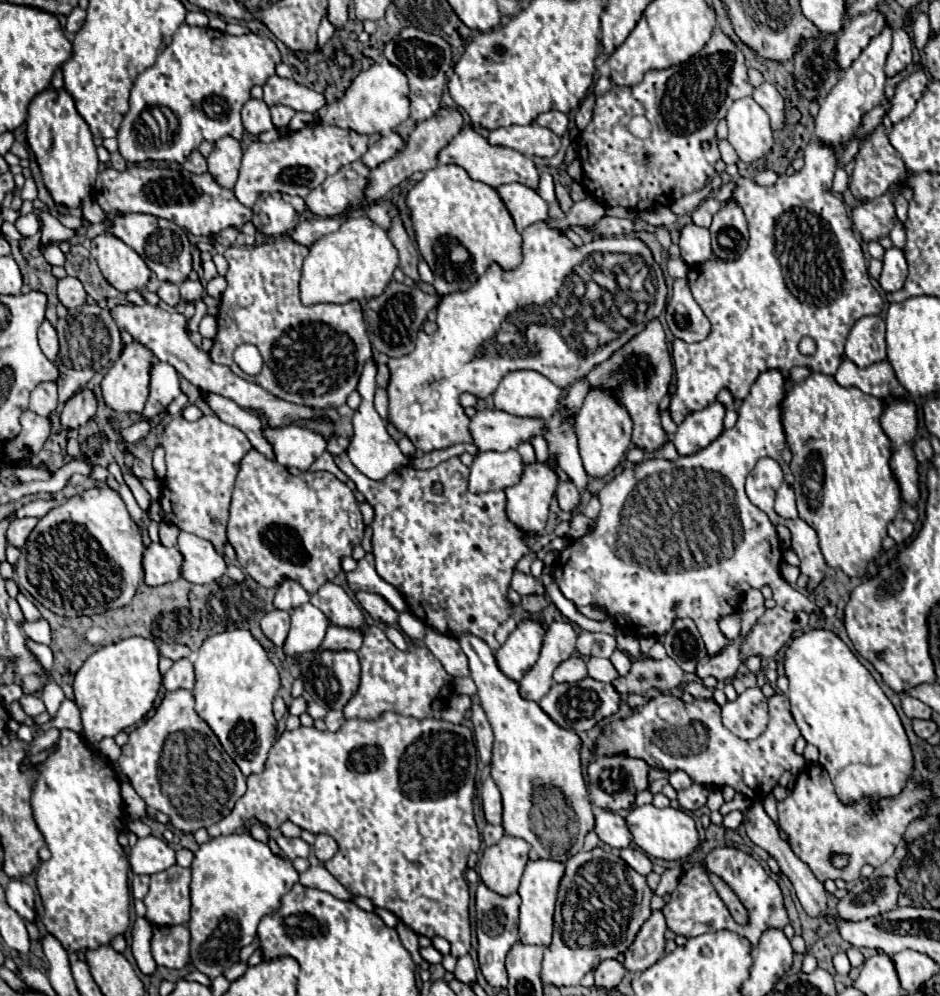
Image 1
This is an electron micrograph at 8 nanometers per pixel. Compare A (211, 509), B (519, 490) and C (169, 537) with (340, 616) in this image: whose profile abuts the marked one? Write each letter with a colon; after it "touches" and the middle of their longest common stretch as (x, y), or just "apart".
A: apart
B: apart
C: apart

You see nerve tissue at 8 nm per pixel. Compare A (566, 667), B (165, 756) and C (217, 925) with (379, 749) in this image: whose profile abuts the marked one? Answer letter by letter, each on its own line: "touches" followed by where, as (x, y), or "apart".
A: apart
B: touches (232, 807)
C: touches (223, 835)

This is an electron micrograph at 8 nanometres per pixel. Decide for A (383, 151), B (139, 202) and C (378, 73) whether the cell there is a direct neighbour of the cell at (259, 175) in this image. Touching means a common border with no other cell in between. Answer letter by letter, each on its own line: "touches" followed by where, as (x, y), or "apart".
A: touches (367, 149)
B: touches (240, 201)
C: touches (343, 128)

